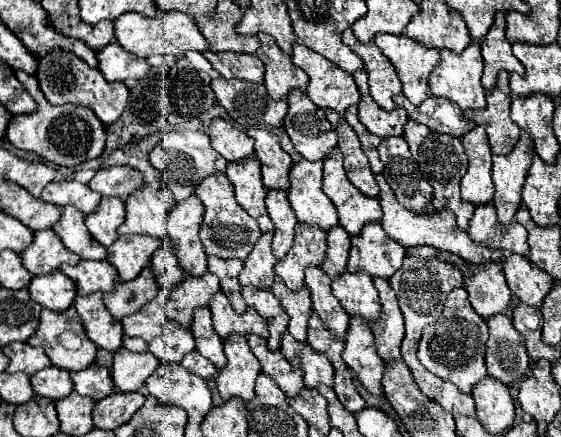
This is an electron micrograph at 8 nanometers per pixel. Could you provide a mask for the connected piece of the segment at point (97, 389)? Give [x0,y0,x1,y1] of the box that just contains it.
[71,364,115,402]

